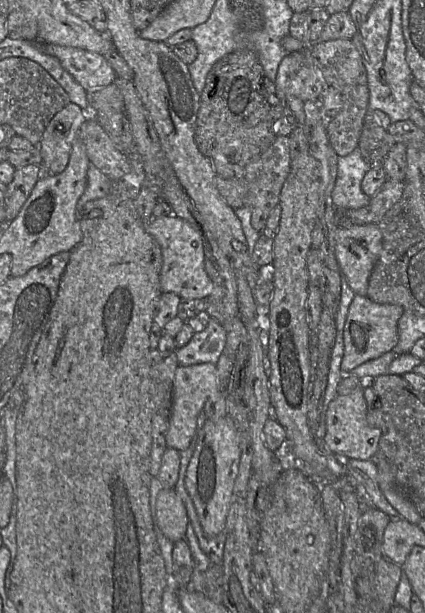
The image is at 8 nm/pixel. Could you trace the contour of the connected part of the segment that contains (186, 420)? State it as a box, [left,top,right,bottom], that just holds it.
[166,363,219,452]

